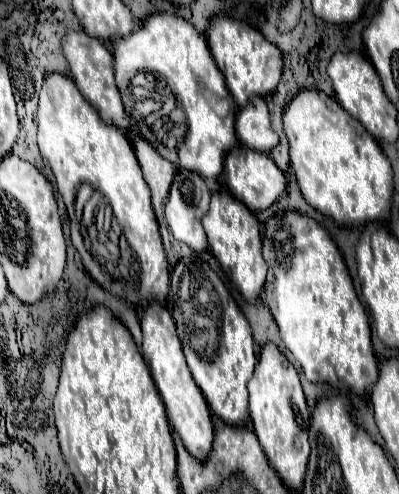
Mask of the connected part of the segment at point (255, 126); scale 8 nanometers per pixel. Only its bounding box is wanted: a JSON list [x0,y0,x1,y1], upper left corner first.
[235,98,279,152]

